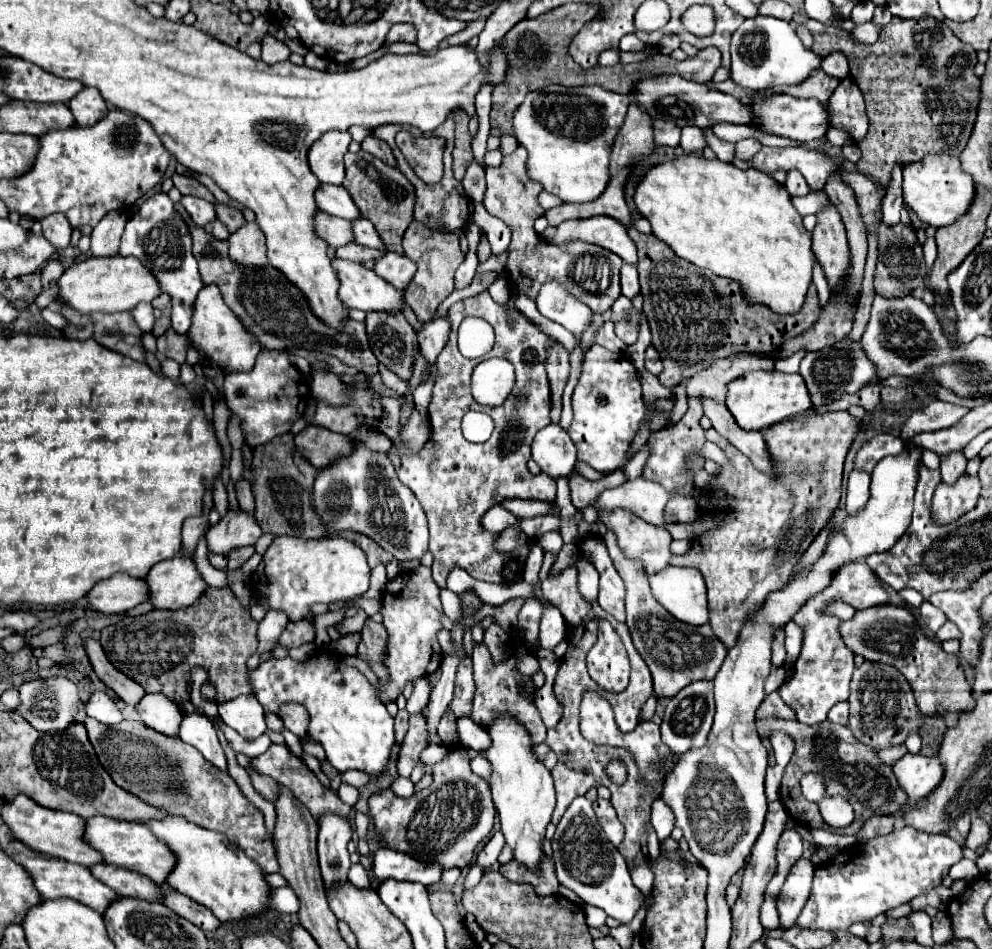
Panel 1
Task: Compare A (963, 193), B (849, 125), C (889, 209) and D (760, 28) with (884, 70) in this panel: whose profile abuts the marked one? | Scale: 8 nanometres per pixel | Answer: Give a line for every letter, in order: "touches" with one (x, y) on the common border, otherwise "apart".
A: touches (928, 155)
B: touches (864, 106)
C: touches (891, 175)
D: touches (817, 52)

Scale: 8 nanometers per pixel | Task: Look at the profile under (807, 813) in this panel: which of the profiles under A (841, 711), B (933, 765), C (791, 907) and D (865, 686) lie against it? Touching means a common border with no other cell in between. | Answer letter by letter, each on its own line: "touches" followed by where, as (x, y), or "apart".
A: touches (835, 722)
B: touches (897, 782)
C: apart
D: touches (858, 739)

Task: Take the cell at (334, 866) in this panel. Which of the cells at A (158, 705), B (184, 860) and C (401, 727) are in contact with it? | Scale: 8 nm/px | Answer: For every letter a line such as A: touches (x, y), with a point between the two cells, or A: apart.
A: apart
B: apart
C: apart

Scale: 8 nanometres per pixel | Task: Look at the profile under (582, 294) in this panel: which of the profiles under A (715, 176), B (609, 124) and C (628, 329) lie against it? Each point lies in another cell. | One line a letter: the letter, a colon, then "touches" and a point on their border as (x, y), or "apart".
A: apart
B: touches (525, 167)
C: touches (615, 301)

